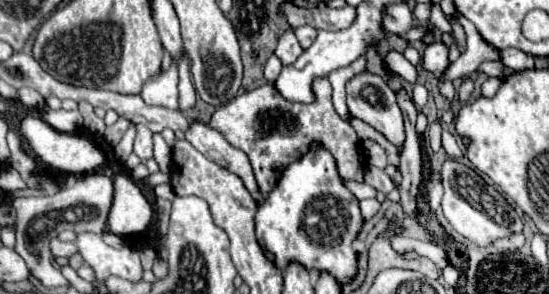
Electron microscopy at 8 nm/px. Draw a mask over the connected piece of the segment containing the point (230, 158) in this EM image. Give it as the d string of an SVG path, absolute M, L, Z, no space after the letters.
M199 119L191 121L189 129L185 131L185 137L197 151L207 155L207 159L219 163L221 167L227 167L229 171L235 171L243 179L243 183L249 189L249 193L253 195L253 199L257 203L263 203L263 195L255 183L251 163L241 149L235 149L233 145L229 145L219 131L215 131L205 121L199 121Z

